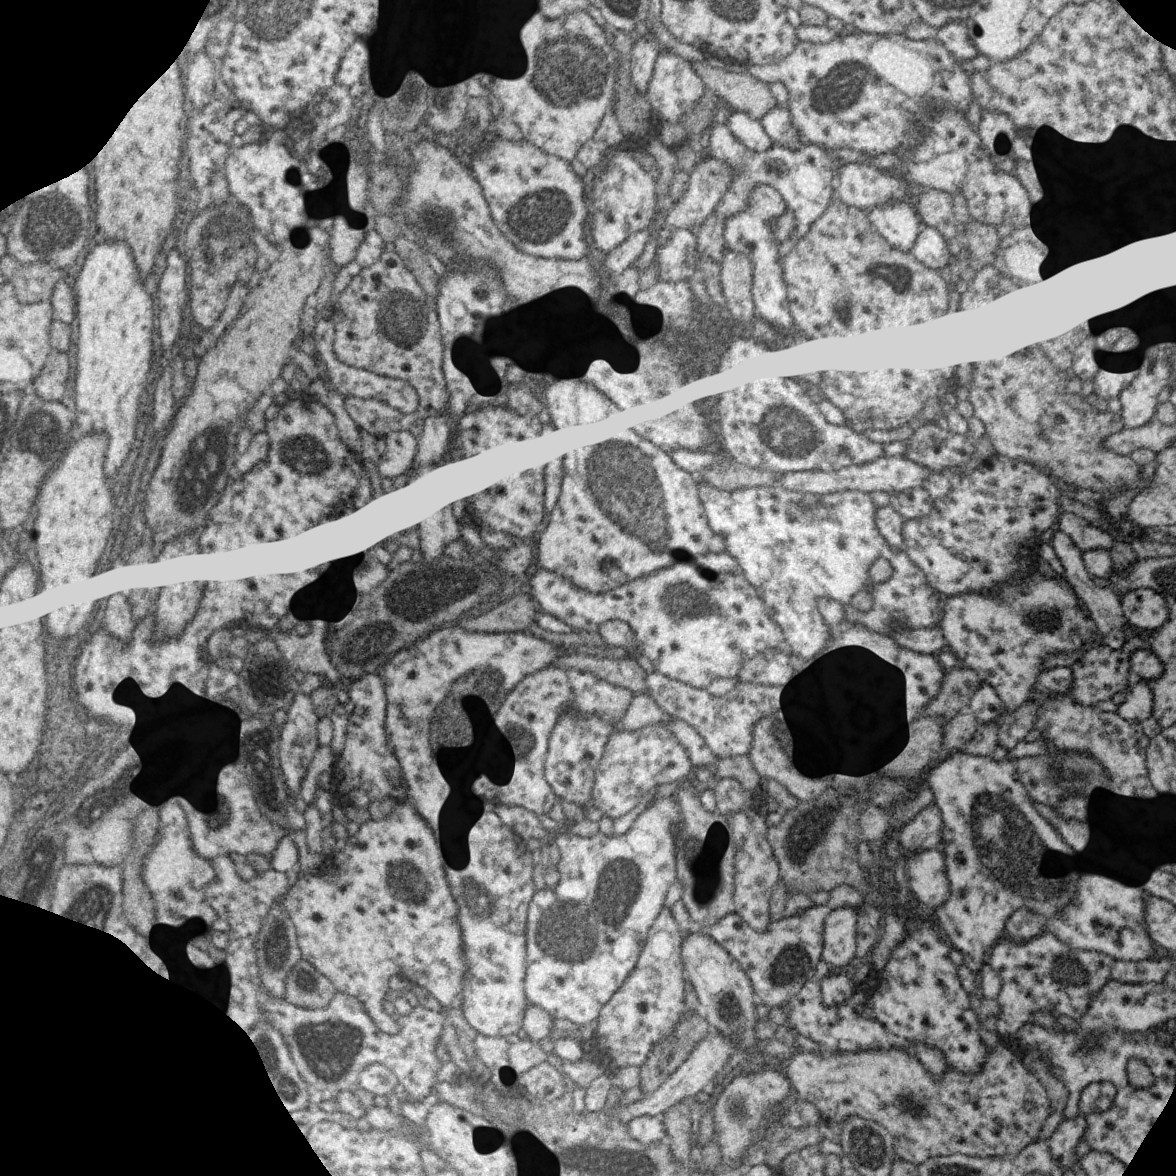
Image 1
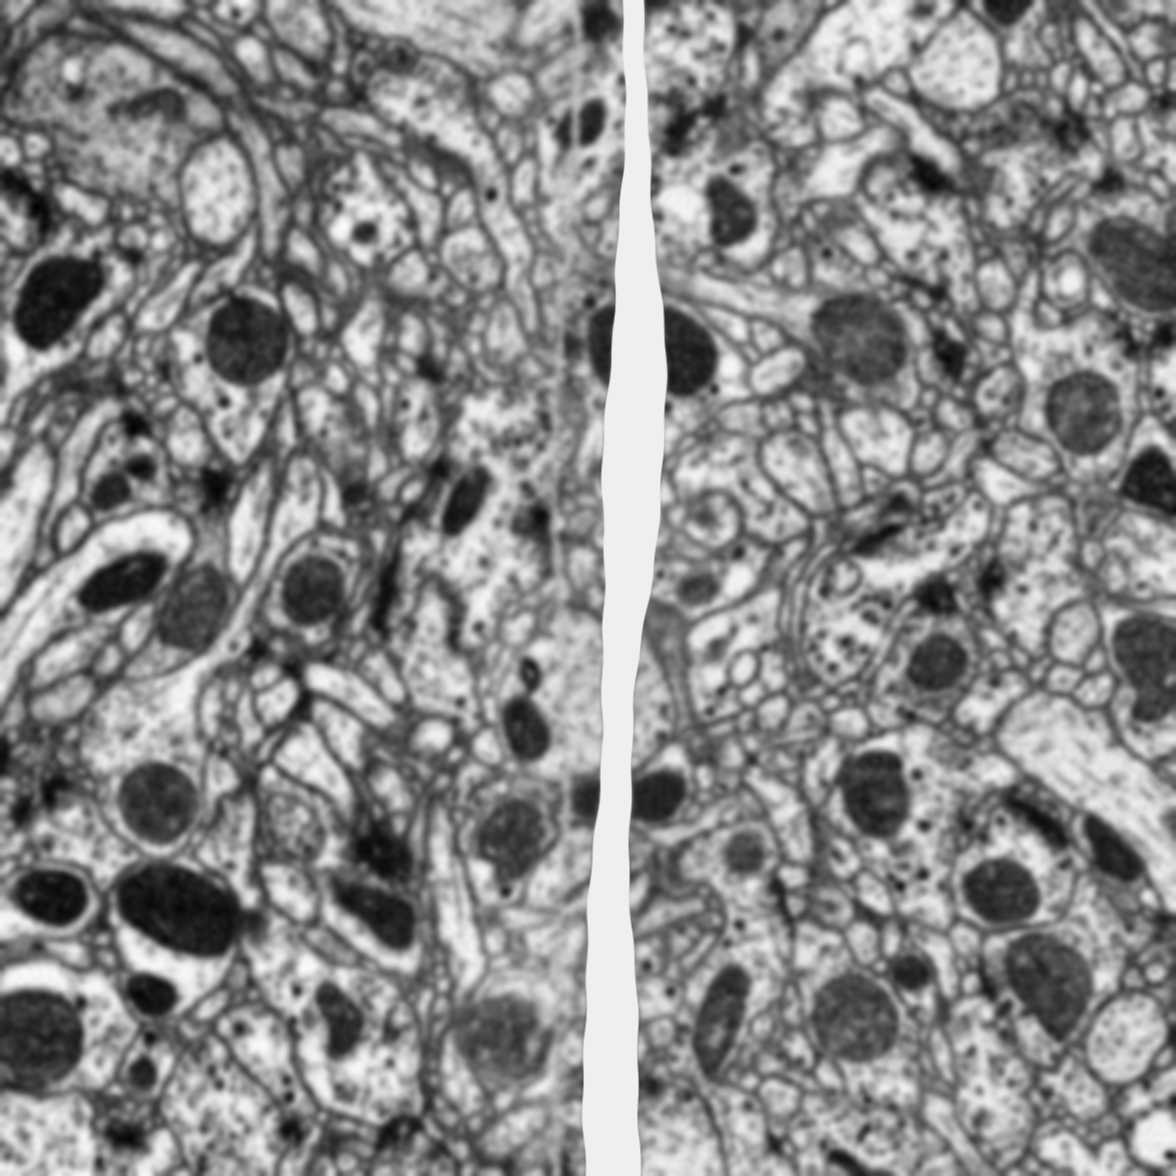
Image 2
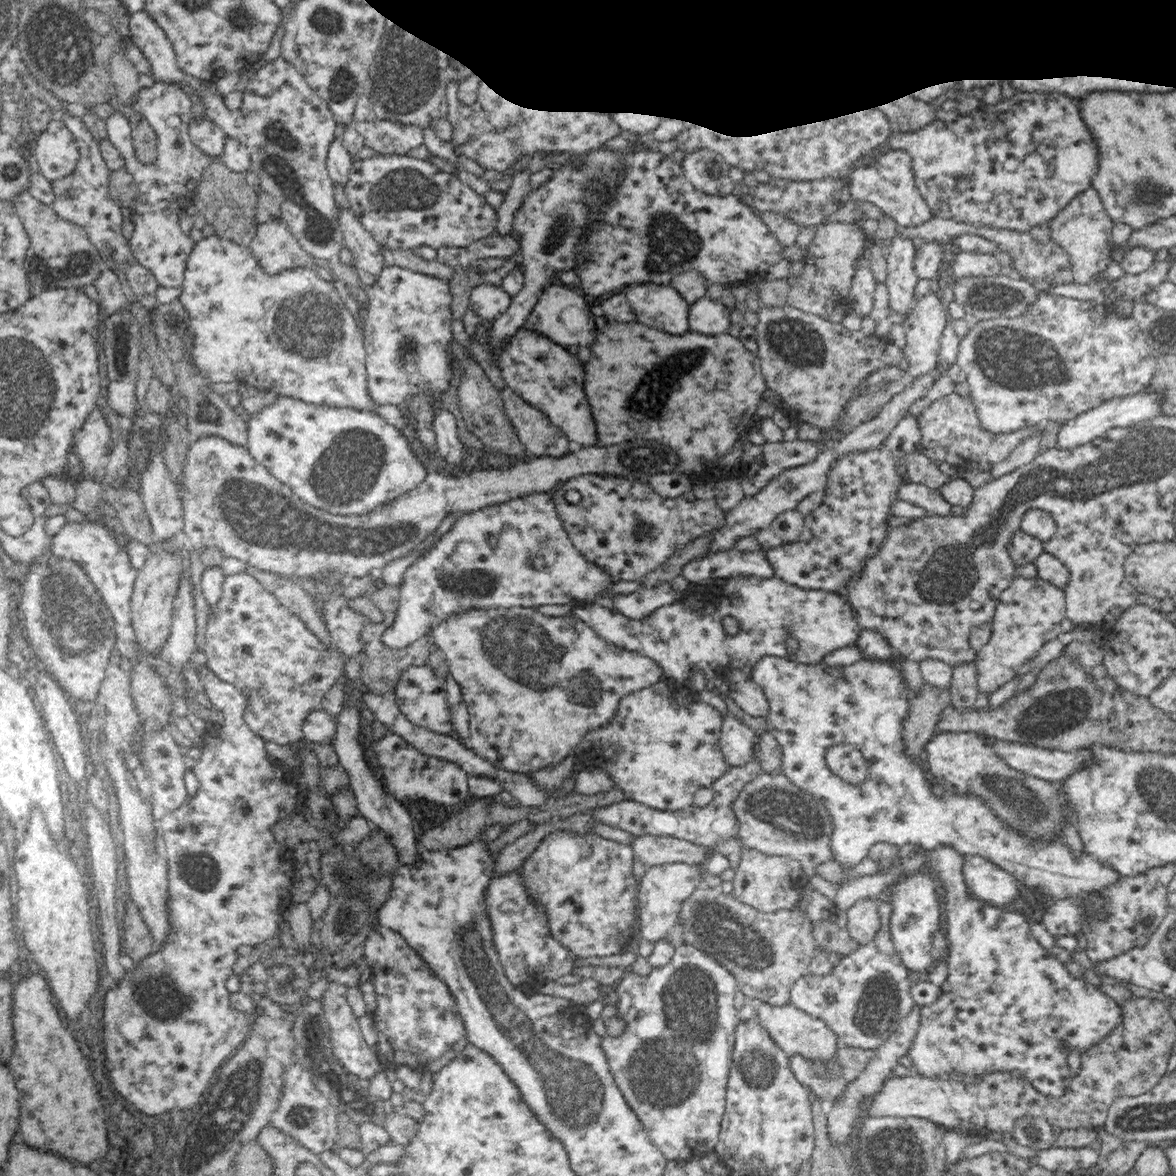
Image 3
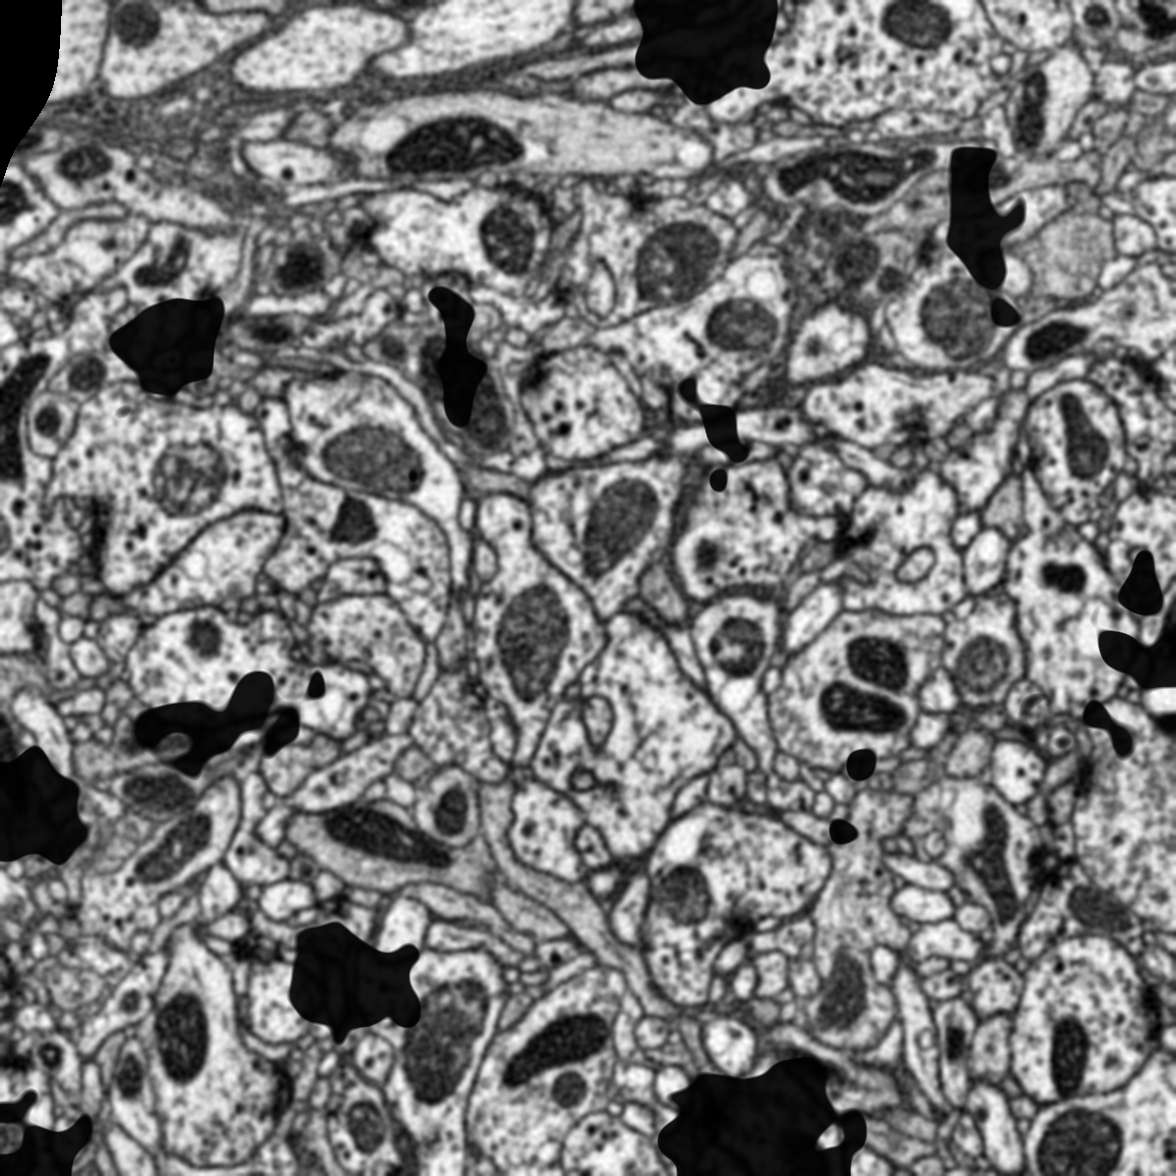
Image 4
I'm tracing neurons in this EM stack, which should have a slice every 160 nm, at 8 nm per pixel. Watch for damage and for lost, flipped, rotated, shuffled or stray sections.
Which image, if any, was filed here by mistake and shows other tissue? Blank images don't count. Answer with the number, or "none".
2

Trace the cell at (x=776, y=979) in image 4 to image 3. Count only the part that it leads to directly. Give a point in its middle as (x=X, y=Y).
(x=921, y=470)

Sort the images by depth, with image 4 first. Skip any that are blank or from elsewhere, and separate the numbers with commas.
4, 1, 3

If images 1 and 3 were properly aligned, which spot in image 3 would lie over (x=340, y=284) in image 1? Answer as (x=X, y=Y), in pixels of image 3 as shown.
(x=194, y=614)

